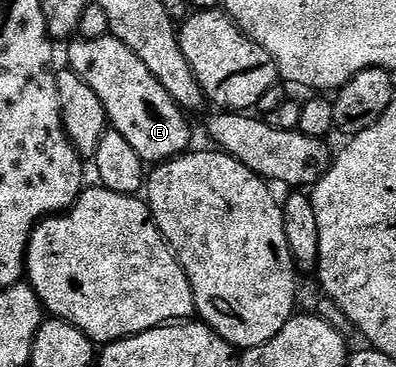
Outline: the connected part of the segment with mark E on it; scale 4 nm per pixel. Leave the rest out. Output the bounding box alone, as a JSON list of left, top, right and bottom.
[68,35,193,161]

